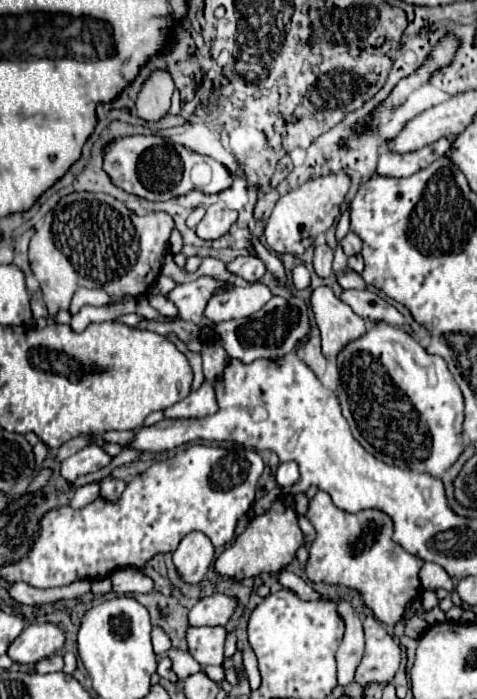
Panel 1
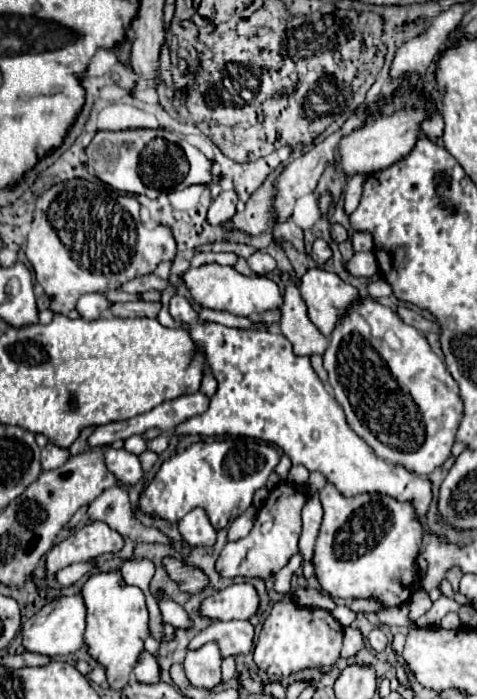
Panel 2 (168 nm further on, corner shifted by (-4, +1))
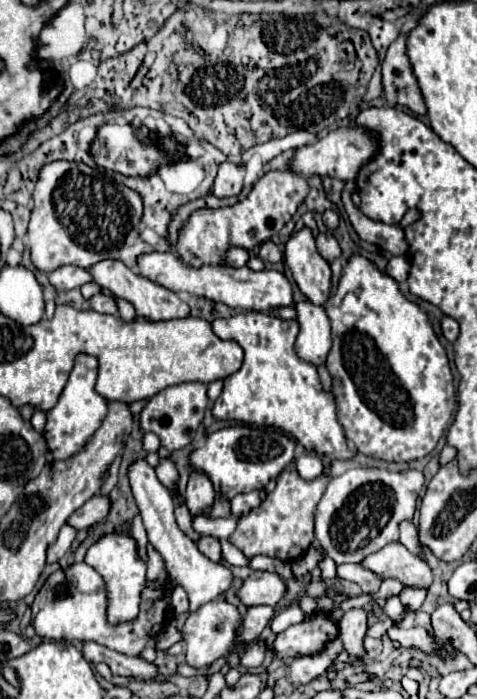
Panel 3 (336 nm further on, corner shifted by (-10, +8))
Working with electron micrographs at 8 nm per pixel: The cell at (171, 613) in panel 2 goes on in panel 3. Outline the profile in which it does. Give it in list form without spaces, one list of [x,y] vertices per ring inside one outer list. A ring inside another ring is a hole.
[[[215,599],[215,601],[209,601],[205,603],[203,607],[199,607],[197,611],[189,613],[185,625],[183,625],[183,633],[185,633],[185,653],[187,653],[187,663],[195,669],[199,667],[207,667],[211,665],[215,659],[223,657],[233,641],[235,641],[235,631],[237,631],[237,625],[241,623],[241,615],[237,611],[237,607],[229,605],[227,601],[223,599]]]

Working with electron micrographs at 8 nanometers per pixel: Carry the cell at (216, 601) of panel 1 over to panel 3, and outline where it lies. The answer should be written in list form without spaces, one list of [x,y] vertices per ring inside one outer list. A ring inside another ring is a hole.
[[[255,571],[237,589],[237,597],[245,607],[253,605],[277,605],[285,595],[285,583],[279,575],[267,571]]]

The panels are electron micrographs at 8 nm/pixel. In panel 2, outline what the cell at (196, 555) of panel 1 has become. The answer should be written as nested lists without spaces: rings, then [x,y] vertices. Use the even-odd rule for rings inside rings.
[[[193,508],[179,520],[179,532],[191,546],[209,546],[215,542],[215,528],[211,526],[205,508]]]

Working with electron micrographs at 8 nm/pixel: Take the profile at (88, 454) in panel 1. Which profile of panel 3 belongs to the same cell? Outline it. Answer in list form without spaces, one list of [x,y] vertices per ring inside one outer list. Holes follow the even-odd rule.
[[[135,459],[131,465],[129,465],[129,471],[127,471],[127,477],[129,477],[129,483],[131,483],[131,489],[133,489],[133,495],[135,495],[135,501],[137,501],[137,507],[141,511],[141,517],[143,517],[143,525],[147,529],[147,535],[149,535],[149,543],[153,545],[153,549],[157,549],[165,561],[165,567],[167,567],[167,573],[169,573],[169,579],[173,585],[181,585],[187,595],[189,595],[189,611],[195,611],[199,609],[201,605],[217,599],[223,591],[227,591],[233,583],[233,575],[231,571],[221,565],[221,563],[213,563],[211,559],[207,559],[199,549],[197,545],[193,543],[193,539],[189,539],[175,523],[175,515],[173,515],[173,499],[171,499],[171,493],[165,485],[159,483],[159,479],[155,477],[155,469],[145,461],[145,459]]]

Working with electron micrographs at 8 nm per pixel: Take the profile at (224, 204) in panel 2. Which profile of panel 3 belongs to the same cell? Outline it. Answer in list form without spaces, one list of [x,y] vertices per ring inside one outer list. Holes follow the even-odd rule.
[[[229,161],[223,163],[213,183],[213,195],[219,199],[237,197],[243,189],[243,175],[245,175],[245,169],[241,165],[235,165]]]

